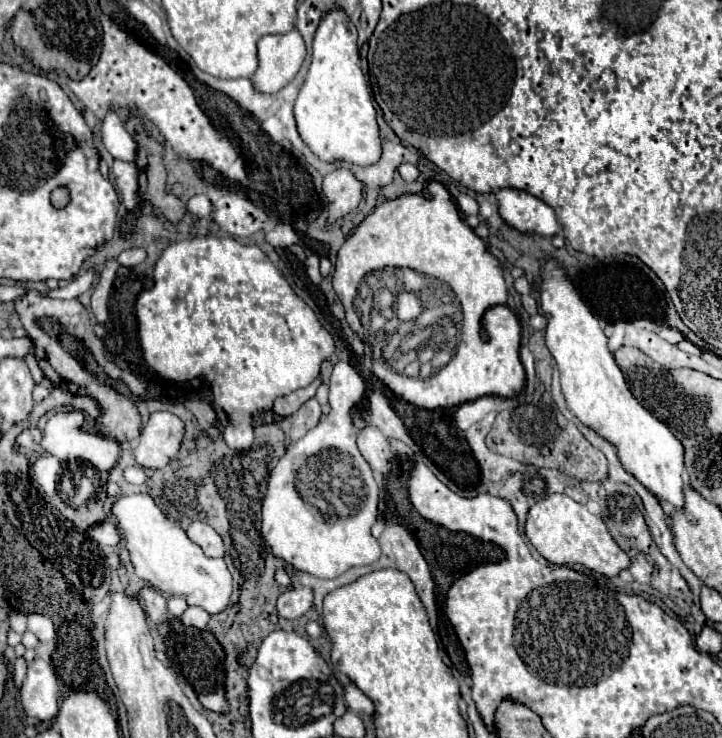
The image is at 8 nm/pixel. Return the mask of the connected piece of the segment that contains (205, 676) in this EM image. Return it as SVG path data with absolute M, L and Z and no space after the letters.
M179 619L167 621L167 635L163 635L163 643L167 647L167 657L173 663L175 671L185 677L185 681L193 687L199 703L213 713L227 713L225 701L225 651L215 639L213 633L201 631L195 627L181 625Z

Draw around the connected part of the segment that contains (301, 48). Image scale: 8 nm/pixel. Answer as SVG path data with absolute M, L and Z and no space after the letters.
M297 29L285 35L265 35L257 43L259 67L251 81L259 93L281 91L305 61L305 41Z

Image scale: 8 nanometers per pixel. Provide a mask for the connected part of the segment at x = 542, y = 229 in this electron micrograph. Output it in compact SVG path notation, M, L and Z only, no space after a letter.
M507 187L495 191L495 197L501 219L519 233L553 237L559 231L555 211L527 191Z

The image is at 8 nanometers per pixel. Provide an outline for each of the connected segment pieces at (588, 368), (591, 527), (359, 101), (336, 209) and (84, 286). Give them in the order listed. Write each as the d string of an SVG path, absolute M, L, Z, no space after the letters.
M547 261L543 265L541 311L549 321L545 341L561 373L561 389L571 413L617 449L617 459L623 469L659 503L665 501L675 509L681 509L685 505L685 449L671 429L655 419L631 395L613 353L607 349L607 337L599 319L585 307L585 303L581 303L577 289L565 279L565 271L561 271L557 261Z
M547 495L527 511L525 535L533 547L553 565L585 565L605 577L615 577L629 567L629 557L609 535L603 519L595 513L585 513L585 505L567 495Z
M329 11L317 29L313 41L313 59L305 83L299 89L299 97L295 101L295 121L297 131L303 143L325 163L349 163L359 167L375 165L381 157L381 135L375 119L375 107L371 103L371 90L368 77L361 71L359 51L357 51L357 31L349 17L343 11Z
M337 167L324 177L322 197L329 205L327 223L331 225L357 209L363 197L363 185L353 177L353 173L347 167Z
M87 271L85 275L75 277L73 281L69 281L66 287L49 290L45 295L51 295L51 298L58 299L77 298L81 293L85 293L87 289L93 285L93 279L95 279L95 273L93 273L93 271Z

